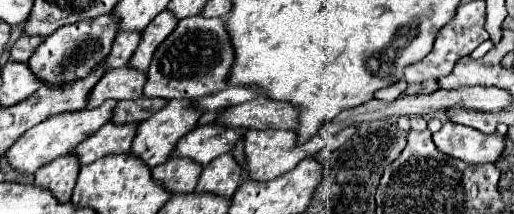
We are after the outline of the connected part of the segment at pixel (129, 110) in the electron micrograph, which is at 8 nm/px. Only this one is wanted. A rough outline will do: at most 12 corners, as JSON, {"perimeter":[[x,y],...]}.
{"perimeter":[[141,97],[119,101],[113,123],[145,121],[167,99]]}

